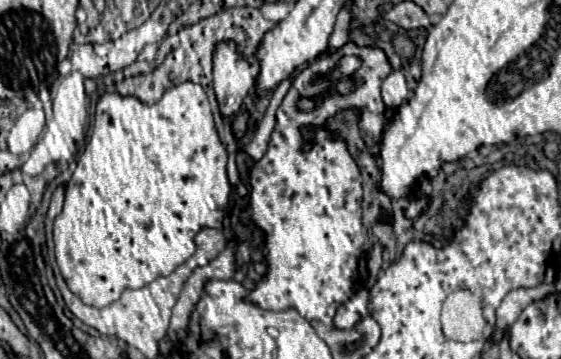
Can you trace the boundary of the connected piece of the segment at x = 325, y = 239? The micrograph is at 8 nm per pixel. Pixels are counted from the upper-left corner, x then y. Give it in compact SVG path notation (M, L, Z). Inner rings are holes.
M348 42L336 54L318 58L296 76L290 92L284 96L276 112L276 128L270 136L268 150L250 172L252 194L248 210L242 216L268 234L264 254L270 270L262 282L258 282L256 290L248 294L248 302L271 311L296 308L300 316L314 324L314 320L326 320L326 316L332 320L338 306L356 290L364 288L368 278L366 256L370 244L362 226L360 172L356 162L350 158L346 144L334 140L322 124L342 108L362 108L360 132L370 152L378 156L382 130L386 121L389 124L395 114L394 110L386 108L380 92L382 82L390 72L392 66L380 48L358 48ZM348 54L358 56L362 64L352 76L356 88L346 94L338 94L332 90L330 72L340 64L342 56ZM302 96L316 102L310 112L302 112L298 108L298 100L302 100ZM302 126L316 126L316 146L310 152L300 150Z

